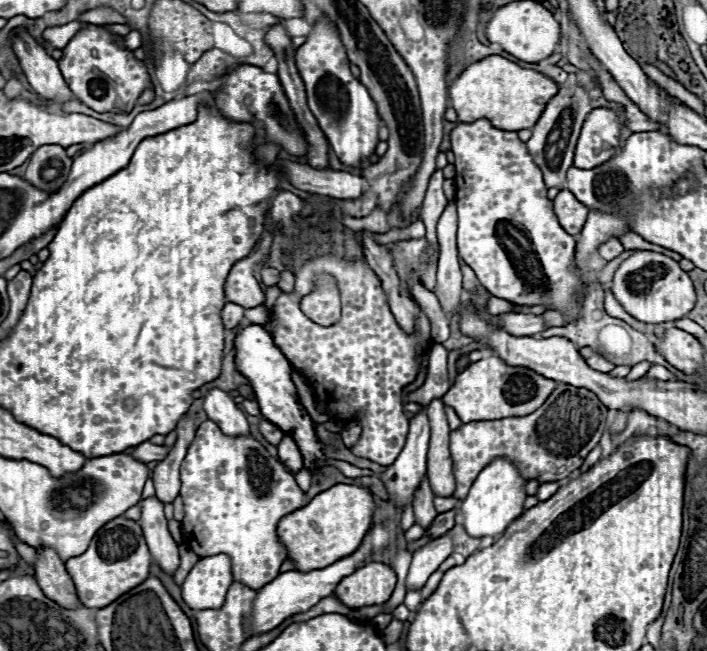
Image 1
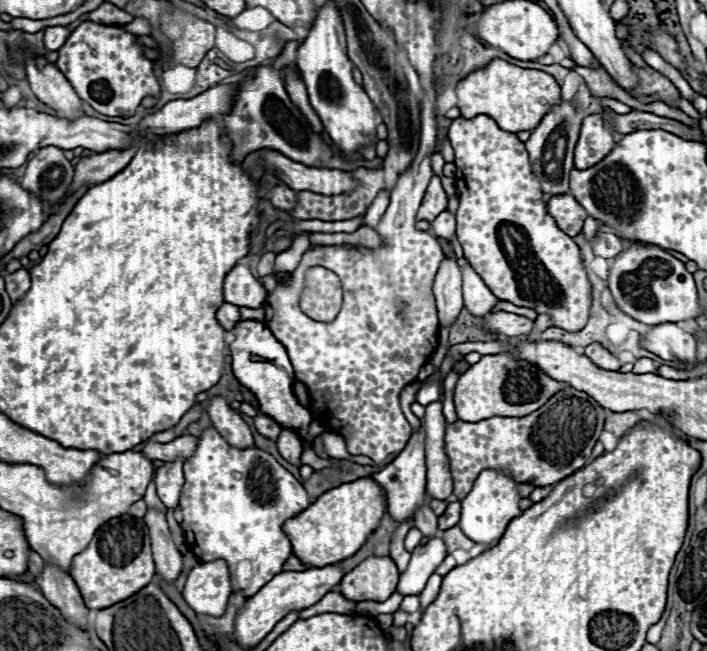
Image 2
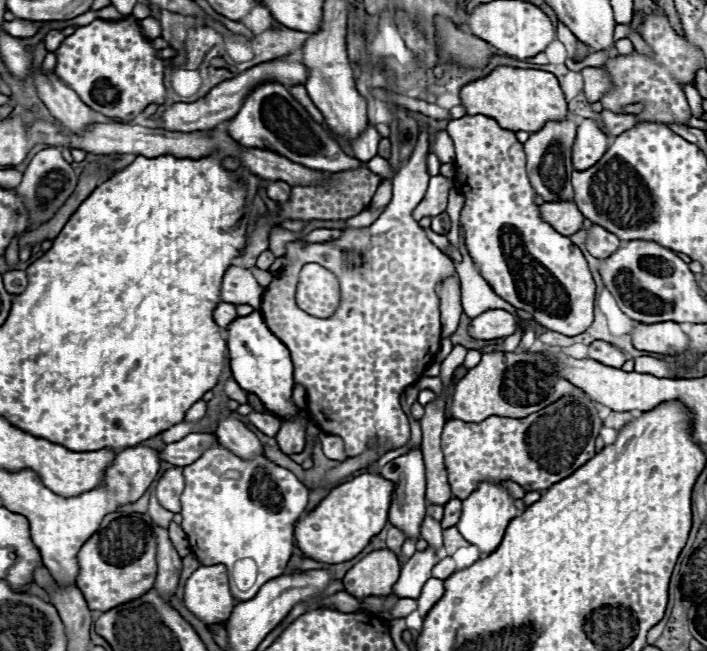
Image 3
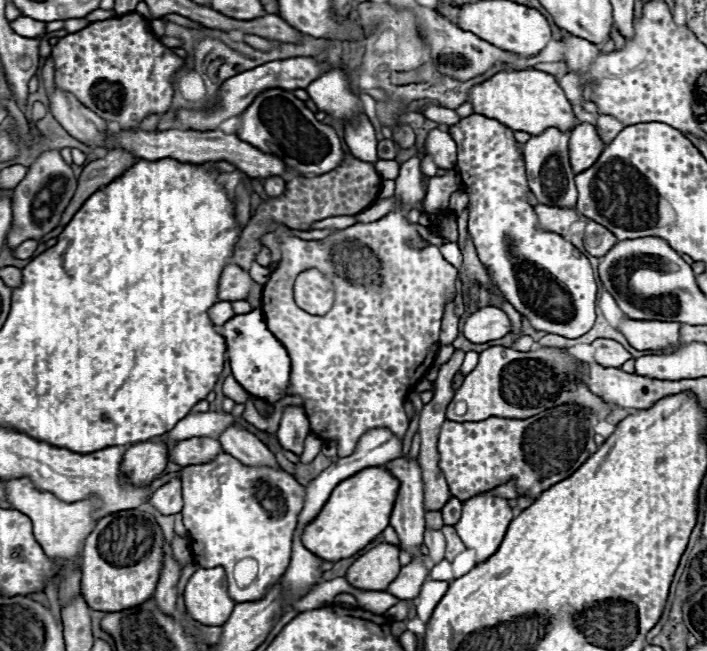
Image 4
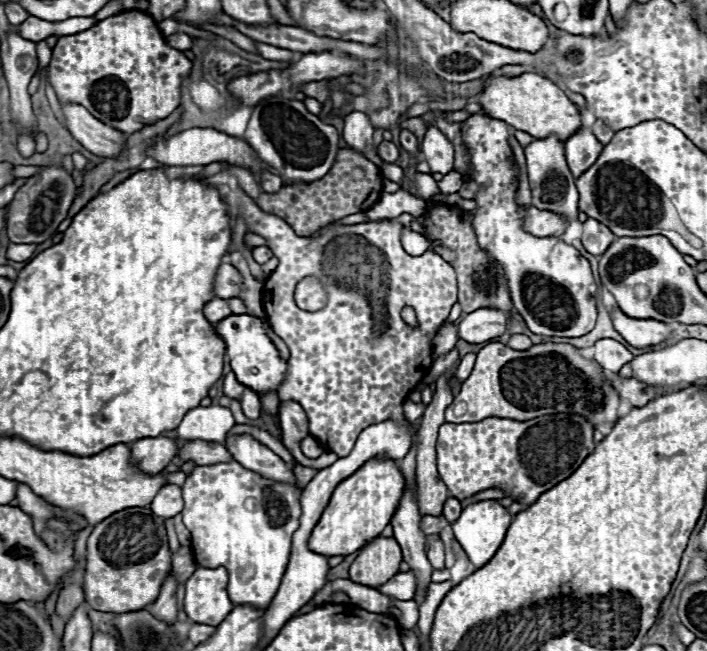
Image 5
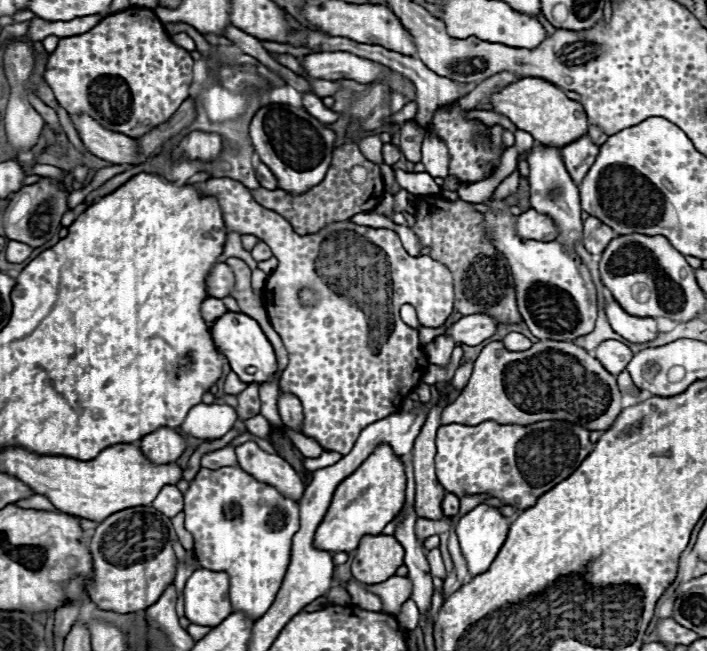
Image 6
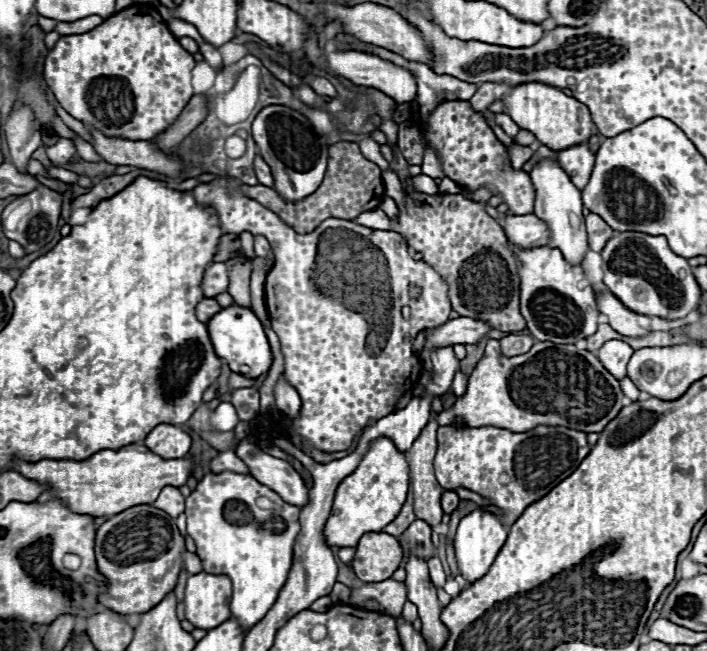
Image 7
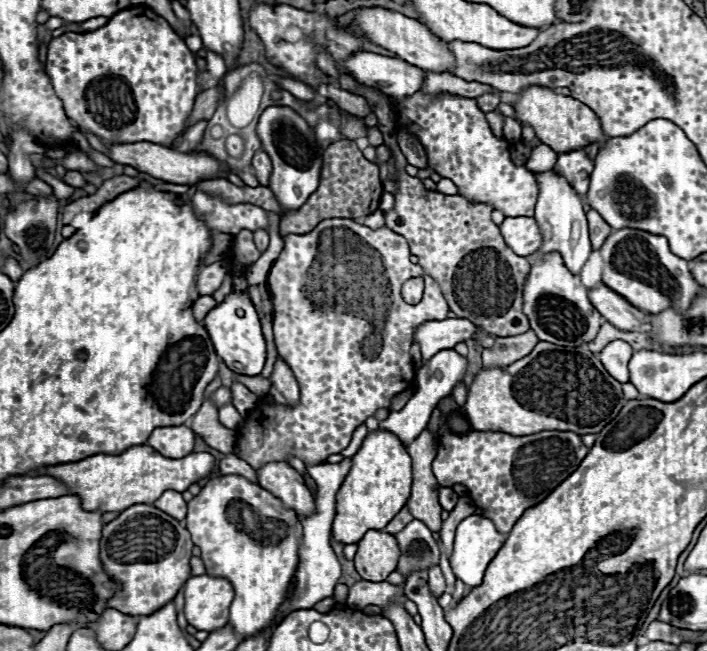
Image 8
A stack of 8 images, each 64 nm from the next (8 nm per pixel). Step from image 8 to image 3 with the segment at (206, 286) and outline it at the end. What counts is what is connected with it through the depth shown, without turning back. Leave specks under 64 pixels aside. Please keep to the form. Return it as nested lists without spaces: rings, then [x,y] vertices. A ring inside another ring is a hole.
[[[230,266],[226,270],[222,280],[222,290],[220,290],[220,298],[224,302],[250,304],[252,308],[258,310],[262,302],[262,294],[264,294],[264,288],[254,280],[248,268]]]

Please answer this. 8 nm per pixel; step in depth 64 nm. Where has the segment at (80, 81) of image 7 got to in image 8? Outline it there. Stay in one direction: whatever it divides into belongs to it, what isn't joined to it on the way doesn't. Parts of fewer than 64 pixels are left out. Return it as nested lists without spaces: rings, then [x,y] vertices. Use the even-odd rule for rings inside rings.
[[[136,4],[118,12],[98,30],[84,34],[68,32],[52,39],[46,58],[46,74],[50,76],[58,98],[64,102],[68,118],[100,140],[106,140],[106,144],[156,142],[160,146],[170,146],[186,128],[188,114],[192,114],[198,94],[196,72],[194,54],[184,38],[146,4]]]

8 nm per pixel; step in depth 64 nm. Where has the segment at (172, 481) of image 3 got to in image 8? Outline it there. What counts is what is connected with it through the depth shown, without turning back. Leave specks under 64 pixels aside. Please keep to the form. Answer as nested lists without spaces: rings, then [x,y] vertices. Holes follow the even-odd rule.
[[[166,490],[166,492],[154,502],[154,506],[160,508],[160,510],[164,510],[166,514],[170,514],[170,516],[176,518],[176,520],[184,520],[184,518],[186,518],[186,510],[188,510],[182,494],[180,494],[180,492],[174,492],[174,490]]]

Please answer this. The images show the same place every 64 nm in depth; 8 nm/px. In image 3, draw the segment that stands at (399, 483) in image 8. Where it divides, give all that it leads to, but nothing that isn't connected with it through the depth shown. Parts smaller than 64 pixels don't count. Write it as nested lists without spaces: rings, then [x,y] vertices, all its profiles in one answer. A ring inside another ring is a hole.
[[[364,472],[336,488],[330,490],[330,494],[300,522],[294,526],[294,538],[300,550],[318,562],[326,564],[338,564],[352,560],[356,554],[360,554],[372,536],[380,534],[380,530],[388,522],[388,510],[392,502],[392,490],[394,484],[386,478],[380,478],[376,472]]]

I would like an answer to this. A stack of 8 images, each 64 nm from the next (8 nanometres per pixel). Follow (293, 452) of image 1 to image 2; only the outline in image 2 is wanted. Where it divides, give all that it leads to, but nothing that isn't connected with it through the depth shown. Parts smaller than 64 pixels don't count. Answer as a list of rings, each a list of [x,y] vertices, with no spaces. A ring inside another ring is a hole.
[[[282,428],[278,440],[278,452],[282,454],[282,458],[286,458],[288,462],[300,466],[300,454],[302,454],[302,438],[296,430],[292,428]]]

